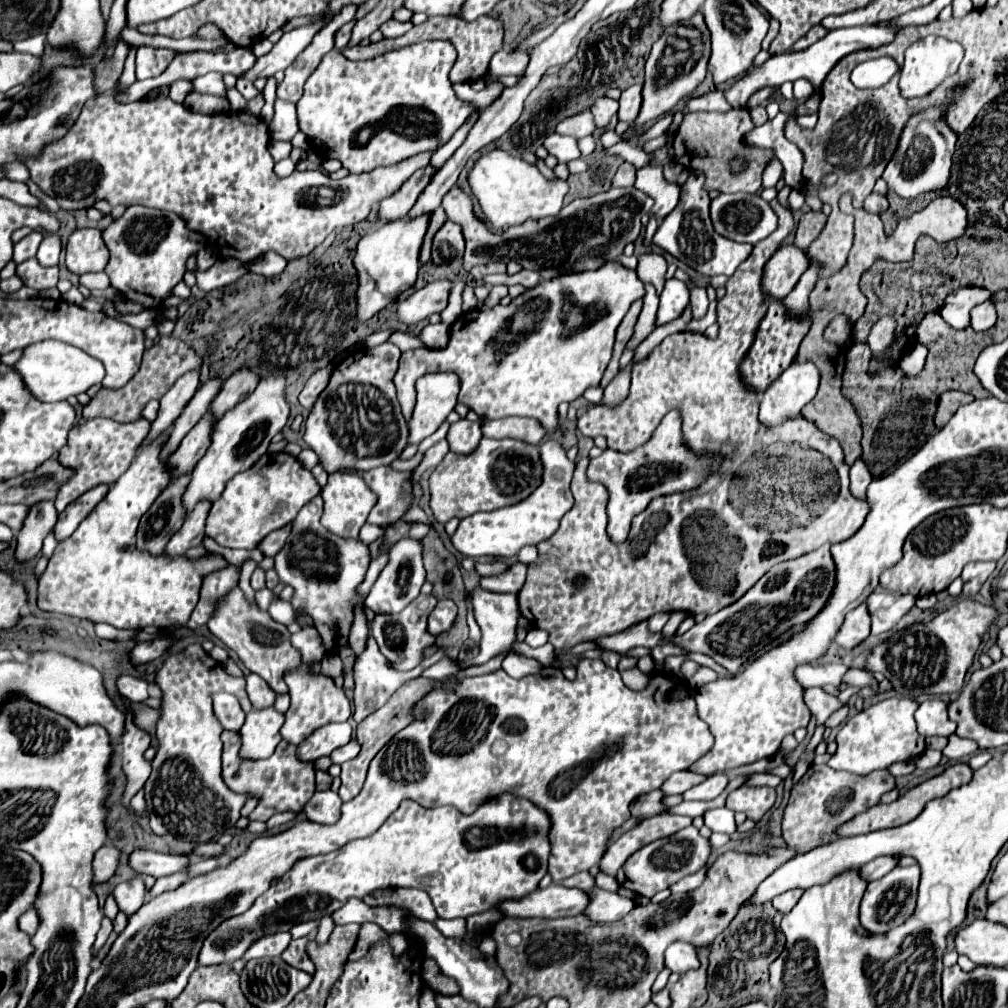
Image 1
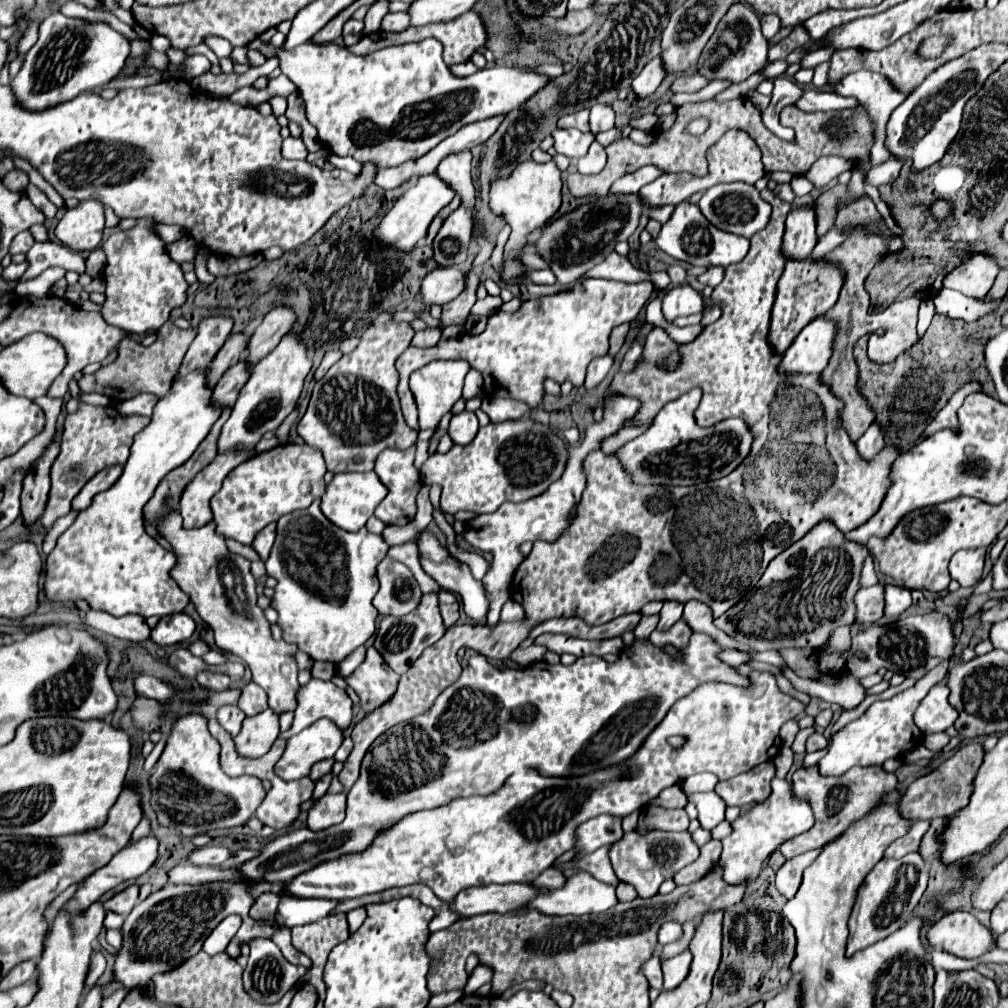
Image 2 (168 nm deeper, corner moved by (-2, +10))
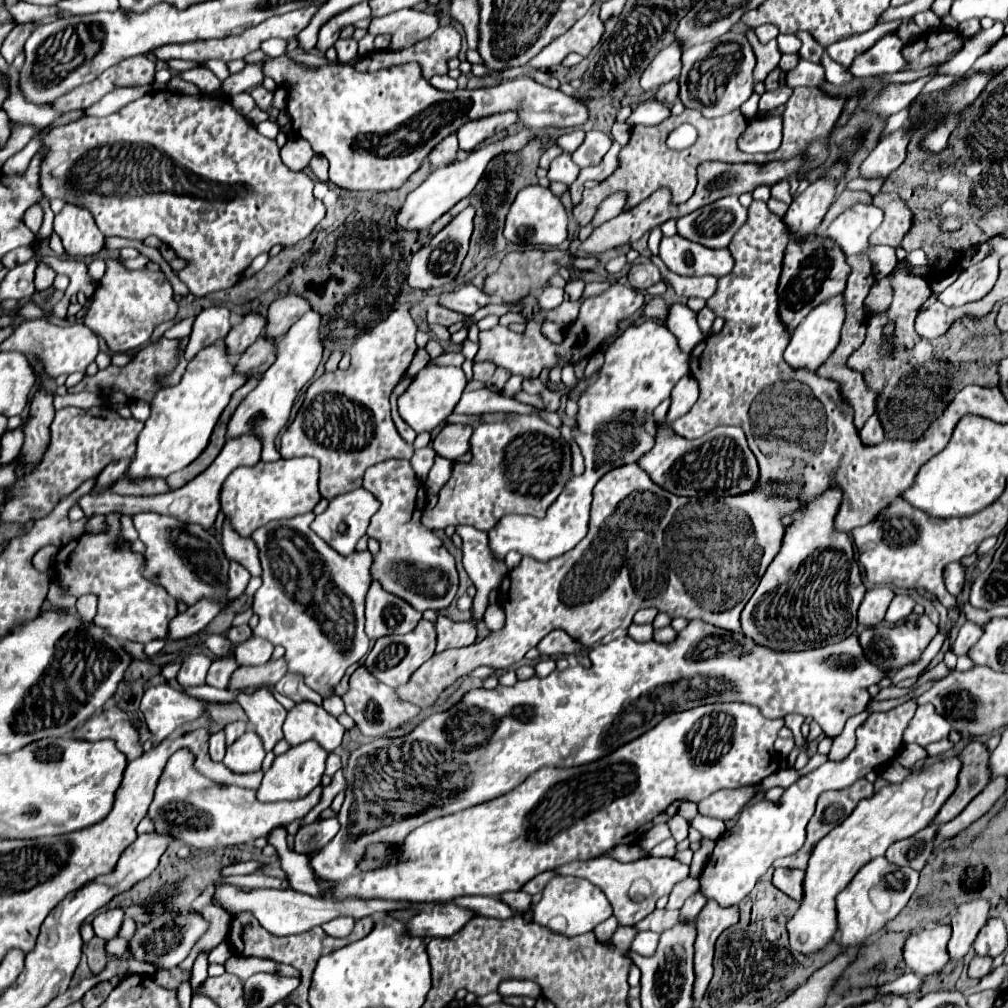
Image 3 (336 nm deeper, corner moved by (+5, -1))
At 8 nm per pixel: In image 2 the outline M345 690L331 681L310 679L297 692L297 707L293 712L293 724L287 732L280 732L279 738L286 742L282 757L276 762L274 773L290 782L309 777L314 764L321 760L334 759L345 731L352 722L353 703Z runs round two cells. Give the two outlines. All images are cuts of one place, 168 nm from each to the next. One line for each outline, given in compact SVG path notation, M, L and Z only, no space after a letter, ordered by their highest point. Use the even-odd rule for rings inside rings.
M310 679L297 692L297 707L293 712L293 724L287 732L280 732L284 741L304 731L321 719L331 720L345 731L352 722L353 703L345 690L331 681Z
M331 720L316 721L285 741L286 749L276 762L274 773L287 782L309 777L314 764L334 759L343 738L343 731Z

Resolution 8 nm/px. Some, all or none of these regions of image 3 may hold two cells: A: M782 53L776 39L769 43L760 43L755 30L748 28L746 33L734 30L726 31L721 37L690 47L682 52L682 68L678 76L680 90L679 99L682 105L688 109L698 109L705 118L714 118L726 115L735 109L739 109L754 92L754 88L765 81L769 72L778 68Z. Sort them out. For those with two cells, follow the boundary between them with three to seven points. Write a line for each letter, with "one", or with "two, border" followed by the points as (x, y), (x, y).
A: two, border (746, 33), (746, 39), (752, 46), (755, 58), (752, 78), (752, 83), (755, 86)

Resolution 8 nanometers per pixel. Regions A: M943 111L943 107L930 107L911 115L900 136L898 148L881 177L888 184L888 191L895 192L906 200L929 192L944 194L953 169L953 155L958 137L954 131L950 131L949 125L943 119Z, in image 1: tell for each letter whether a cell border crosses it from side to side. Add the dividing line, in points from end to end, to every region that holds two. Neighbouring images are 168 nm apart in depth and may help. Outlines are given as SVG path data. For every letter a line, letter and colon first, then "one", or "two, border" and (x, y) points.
A: one

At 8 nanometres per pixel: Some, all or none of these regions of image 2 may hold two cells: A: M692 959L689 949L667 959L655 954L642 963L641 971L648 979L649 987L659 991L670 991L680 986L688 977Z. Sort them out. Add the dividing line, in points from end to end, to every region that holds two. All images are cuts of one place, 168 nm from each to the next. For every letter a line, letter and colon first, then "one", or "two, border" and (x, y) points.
A: two, border (661, 958), (660, 969), (663, 990)

